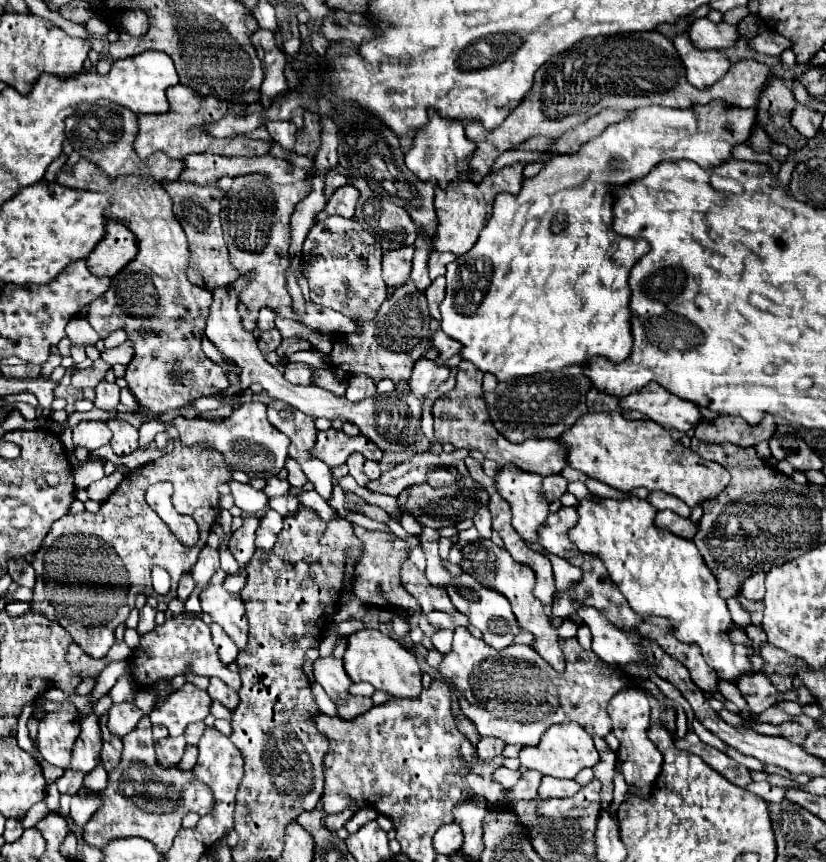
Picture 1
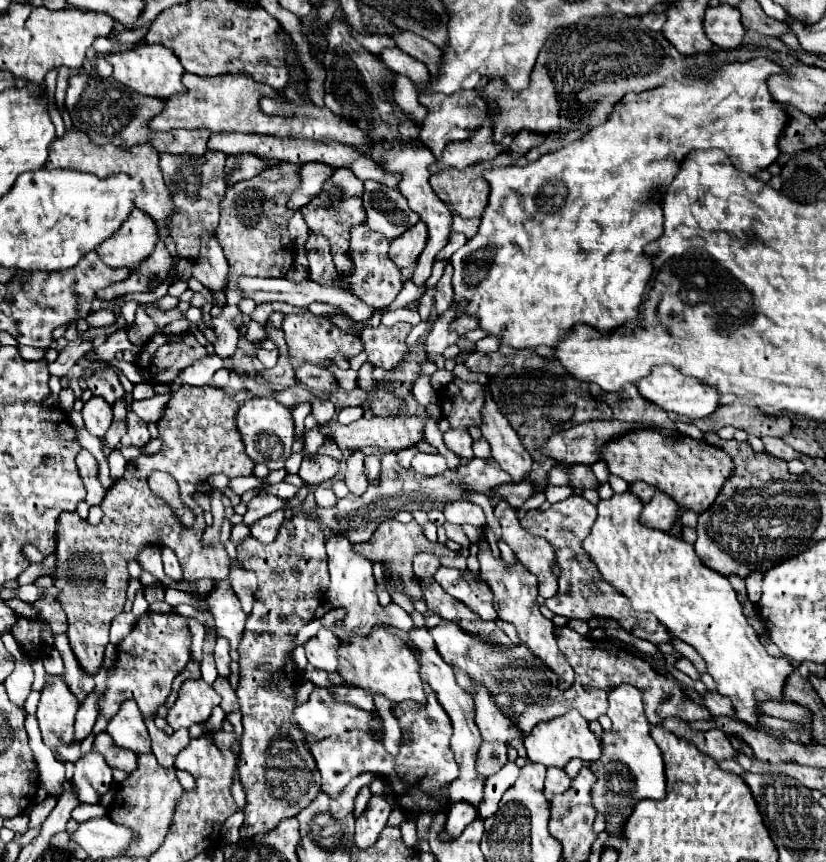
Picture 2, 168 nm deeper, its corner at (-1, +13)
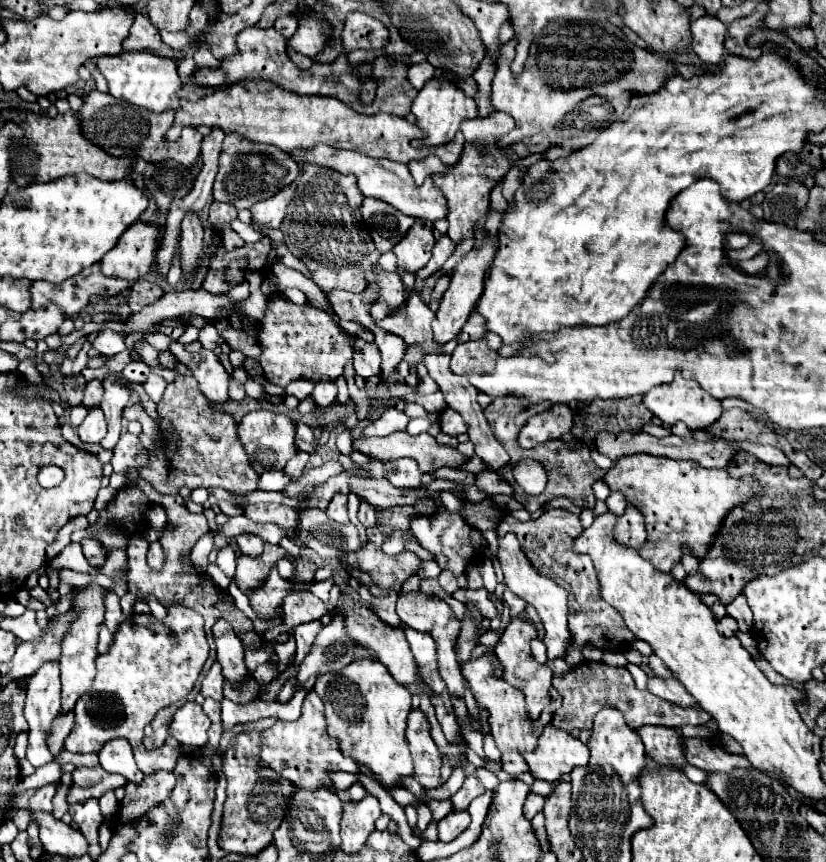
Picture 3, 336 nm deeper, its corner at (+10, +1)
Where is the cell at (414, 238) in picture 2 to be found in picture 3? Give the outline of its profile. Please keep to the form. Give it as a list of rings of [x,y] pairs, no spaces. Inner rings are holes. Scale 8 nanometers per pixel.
[[[416,219],[408,235],[404,235],[404,239],[392,249],[392,253],[398,257],[398,269],[402,273],[416,273],[428,263],[432,247],[434,247],[432,223]]]

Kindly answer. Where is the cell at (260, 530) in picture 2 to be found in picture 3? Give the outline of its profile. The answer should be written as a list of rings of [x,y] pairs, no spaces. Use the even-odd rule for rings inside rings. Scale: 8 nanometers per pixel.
[[[244,533],[244,535],[236,537],[236,543],[238,543],[240,551],[242,551],[244,555],[250,555],[250,557],[260,555],[262,549],[264,549],[264,541],[262,541],[258,535],[248,535],[248,533]]]

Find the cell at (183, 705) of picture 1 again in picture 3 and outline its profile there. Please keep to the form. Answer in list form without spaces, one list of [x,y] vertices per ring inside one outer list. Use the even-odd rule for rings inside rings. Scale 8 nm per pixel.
[[[192,701],[174,713],[168,725],[168,735],[178,739],[178,743],[182,745],[202,747],[208,741],[208,735],[206,735],[208,727],[210,727],[208,715],[202,711],[198,703]]]

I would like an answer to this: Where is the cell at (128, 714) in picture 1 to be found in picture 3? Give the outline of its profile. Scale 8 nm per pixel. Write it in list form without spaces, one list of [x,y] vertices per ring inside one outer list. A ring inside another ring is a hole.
[[[112,739],[112,741],[104,743],[98,757],[100,757],[100,765],[108,773],[120,773],[126,777],[126,781],[140,783],[144,777],[136,765],[136,761],[134,761],[132,747],[126,739]]]

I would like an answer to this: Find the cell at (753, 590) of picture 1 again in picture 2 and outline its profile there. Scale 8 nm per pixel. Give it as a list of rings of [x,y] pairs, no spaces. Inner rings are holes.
[[[753,571],[751,575],[747,575],[745,585],[747,585],[747,597],[751,603],[759,601],[761,595],[761,581],[763,581],[763,573],[761,571]]]

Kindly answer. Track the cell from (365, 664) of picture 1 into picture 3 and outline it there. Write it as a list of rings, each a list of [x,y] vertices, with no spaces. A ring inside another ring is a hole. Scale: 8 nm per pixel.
[[[360,659],[360,661],[352,661],[350,665],[346,665],[344,669],[340,669],[338,673],[332,673],[332,679],[320,677],[324,689],[318,691],[318,683],[314,687],[314,691],[320,695],[320,699],[324,701],[324,715],[328,719],[328,731],[332,731],[332,735],[336,735],[336,739],[340,739],[340,749],[344,751],[344,755],[352,757],[356,763],[364,763],[370,767],[370,771],[374,771],[378,775],[378,781],[384,787],[394,787],[400,783],[400,779],[404,775],[412,775],[412,755],[408,749],[408,739],[406,739],[406,727],[408,727],[408,713],[412,709],[410,701],[412,695],[408,693],[406,687],[400,687],[392,675],[388,673],[388,669],[374,659]]]

